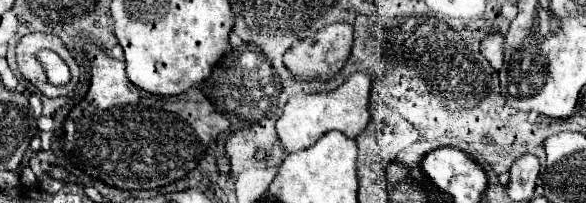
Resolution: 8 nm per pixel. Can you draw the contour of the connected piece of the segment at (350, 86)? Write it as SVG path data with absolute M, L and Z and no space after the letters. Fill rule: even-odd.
M352 73L344 85L340 85L330 93L294 95L286 103L282 117L276 121L278 141L282 143L286 153L296 153L312 147L328 131L340 131L346 137L356 139L370 119L370 89L372 81L366 73Z

